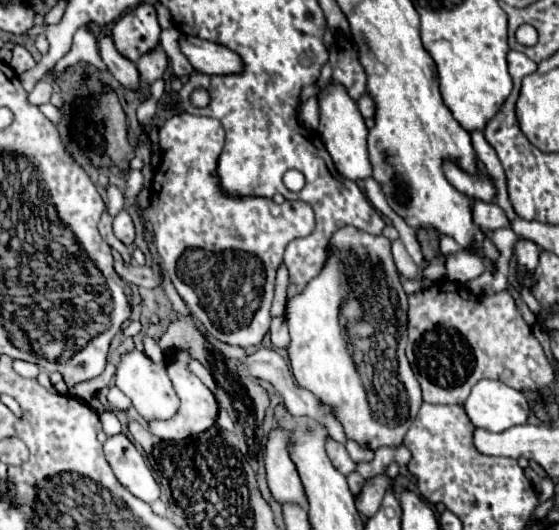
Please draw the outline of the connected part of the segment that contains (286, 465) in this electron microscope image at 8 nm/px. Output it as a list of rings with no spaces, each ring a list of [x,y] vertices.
[[[279,428],[273,430],[269,436],[267,454],[265,454],[267,484],[273,498],[279,504],[295,502],[297,506],[307,508],[307,496],[305,496],[303,484],[299,480],[299,474],[287,450],[287,438],[289,438],[289,432],[279,430]]]

